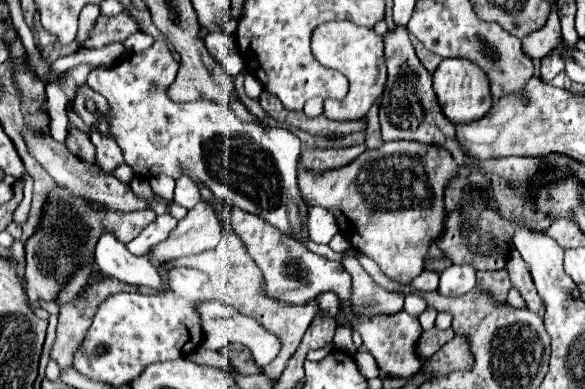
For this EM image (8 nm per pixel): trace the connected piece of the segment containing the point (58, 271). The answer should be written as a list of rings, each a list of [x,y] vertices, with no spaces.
[[[53,186],[49,196],[45,198],[43,214],[39,228],[29,236],[25,242],[25,290],[29,296],[29,302],[35,308],[41,308],[41,302],[59,302],[59,294],[65,288],[65,284],[75,276],[77,270],[83,266],[95,264],[93,252],[97,244],[97,236],[101,232],[113,232],[117,240],[123,244],[131,242],[135,236],[141,234],[149,222],[155,220],[153,210],[141,210],[141,212],[111,212],[111,210],[93,210],[89,200],[81,200],[73,196],[67,188]]]

